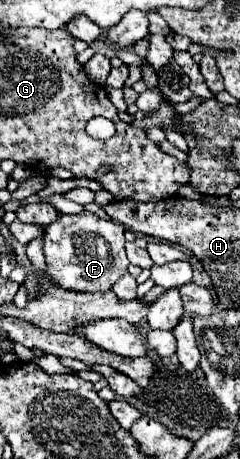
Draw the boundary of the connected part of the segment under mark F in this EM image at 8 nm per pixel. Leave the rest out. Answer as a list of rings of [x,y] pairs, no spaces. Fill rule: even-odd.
[[[92,213],[60,215],[46,227],[44,233],[46,273],[56,285],[70,291],[108,291],[128,271],[124,251],[124,227],[110,219],[100,219]],[[76,239],[76,245],[74,245]]]

